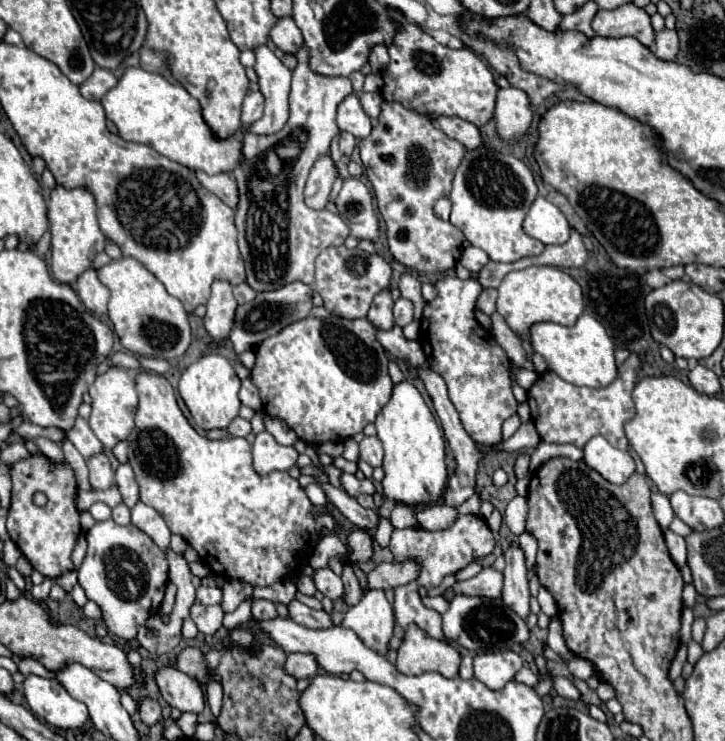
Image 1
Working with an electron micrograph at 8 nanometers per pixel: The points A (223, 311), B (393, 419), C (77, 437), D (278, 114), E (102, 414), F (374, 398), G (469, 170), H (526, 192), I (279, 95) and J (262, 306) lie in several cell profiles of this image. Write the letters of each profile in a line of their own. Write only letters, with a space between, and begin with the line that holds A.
A
B
C
D I
E
F
G H
J

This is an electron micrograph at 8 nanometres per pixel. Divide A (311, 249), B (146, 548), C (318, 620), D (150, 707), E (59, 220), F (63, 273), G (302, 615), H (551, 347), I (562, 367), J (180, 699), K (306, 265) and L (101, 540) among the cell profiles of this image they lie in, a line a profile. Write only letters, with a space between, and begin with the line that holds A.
A K
B L
C G
D
E F
H I
J

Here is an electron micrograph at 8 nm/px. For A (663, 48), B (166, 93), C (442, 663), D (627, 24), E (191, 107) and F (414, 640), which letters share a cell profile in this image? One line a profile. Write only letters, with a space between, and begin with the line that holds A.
A
B E
C F
D

